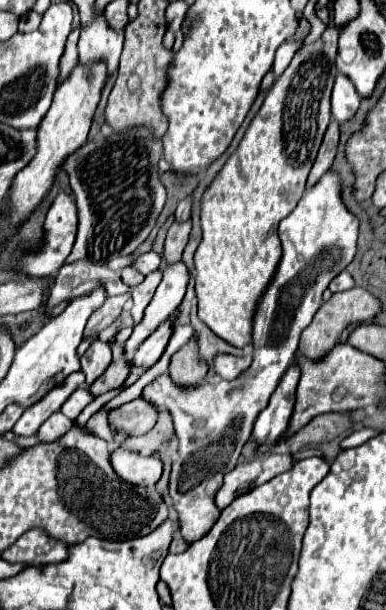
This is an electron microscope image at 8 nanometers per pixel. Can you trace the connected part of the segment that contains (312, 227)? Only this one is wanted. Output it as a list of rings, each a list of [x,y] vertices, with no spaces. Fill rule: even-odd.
[[[326,172],[316,186],[306,190],[298,206],[280,222],[278,234],[282,258],[254,312],[250,368],[232,382],[218,380],[216,384],[200,384],[194,388],[178,388],[168,374],[162,374],[142,390],[144,400],[168,410],[174,418],[180,446],[178,458],[172,464],[168,494],[178,512],[182,538],[188,544],[200,540],[218,520],[220,508],[214,502],[214,494],[222,486],[224,474],[234,468],[250,438],[256,416],[266,408],[272,392],[288,370],[298,350],[302,330],[322,304],[322,292],[356,254],[358,218],[352,216],[340,200],[340,178],[334,172]]]

